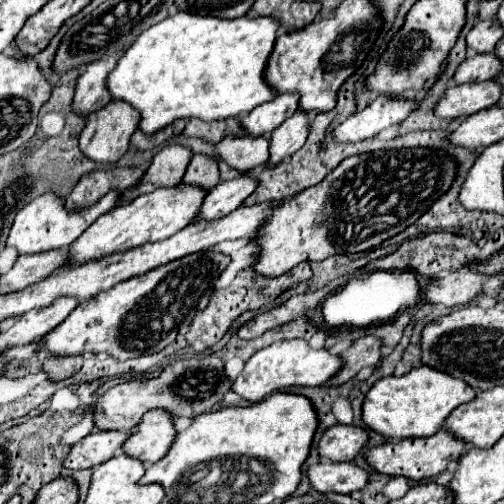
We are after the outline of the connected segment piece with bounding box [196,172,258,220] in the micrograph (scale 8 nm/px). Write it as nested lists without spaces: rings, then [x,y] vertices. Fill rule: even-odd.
[[[248,172],[240,174],[234,180],[218,182],[216,188],[208,192],[202,212],[196,220],[214,220],[226,216],[228,212],[236,210],[256,188],[258,188],[258,180]]]

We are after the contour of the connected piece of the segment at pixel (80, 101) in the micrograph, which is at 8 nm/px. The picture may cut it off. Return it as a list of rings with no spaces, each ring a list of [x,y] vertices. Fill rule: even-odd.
[[[124,50],[118,52],[116,56],[94,60],[92,64],[86,66],[84,74],[78,78],[76,96],[74,96],[74,102],[72,102],[76,112],[88,116],[90,112],[104,108],[112,100],[112,96],[108,92],[106,78],[114,70],[114,66],[116,66],[116,62],[120,60],[122,54],[124,54]]]

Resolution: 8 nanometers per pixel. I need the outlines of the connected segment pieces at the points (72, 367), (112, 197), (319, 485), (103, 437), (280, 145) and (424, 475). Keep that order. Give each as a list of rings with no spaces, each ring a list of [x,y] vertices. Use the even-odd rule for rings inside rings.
[[[48,356],[42,366],[52,380],[62,380],[64,376],[72,376],[72,372],[78,372],[80,364],[82,356]]]
[[[114,188],[108,194],[104,194],[96,204],[92,204],[90,208],[84,210],[70,210],[64,206],[64,198],[60,198],[54,192],[46,192],[38,198],[34,198],[32,202],[28,202],[14,218],[10,236],[6,246],[14,246],[18,248],[20,254],[36,254],[36,252],[48,252],[48,250],[58,250],[58,248],[68,248],[74,240],[78,240],[82,236],[82,232],[104,212],[110,212],[112,208],[116,208],[120,204],[120,192]]]
[[[320,460],[308,468],[308,480],[310,486],[318,492],[352,494],[368,484],[368,472],[352,462]]]
[[[116,430],[90,432],[72,446],[70,454],[64,460],[64,466],[70,470],[94,468],[110,460],[120,450],[120,444],[124,444],[126,438],[128,438],[126,432],[116,432]]]
[[[296,110],[292,118],[284,120],[270,138],[270,160],[268,162],[280,162],[292,152],[300,150],[300,146],[306,142],[310,134],[310,118],[306,112]]]
[[[440,430],[428,438],[406,438],[400,442],[388,442],[388,444],[370,448],[370,450],[366,450],[364,458],[374,472],[380,472],[386,476],[404,476],[408,480],[420,482],[420,480],[428,480],[428,478],[434,478],[440,472],[444,472],[448,462],[460,458],[460,454],[466,450],[468,448],[464,448],[464,444],[456,444],[456,440],[452,440],[452,436],[448,436],[448,432]]]

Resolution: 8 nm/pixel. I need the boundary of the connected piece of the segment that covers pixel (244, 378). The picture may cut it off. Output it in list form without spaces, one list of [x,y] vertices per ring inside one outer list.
[[[294,338],[286,342],[276,342],[272,346],[266,346],[264,350],[256,352],[240,372],[240,376],[232,382],[232,390],[248,400],[248,402],[260,402],[272,392],[280,392],[290,386],[322,386],[326,384],[336,372],[340,370],[340,360],[332,356],[326,348],[314,350],[308,346],[306,340]]]

